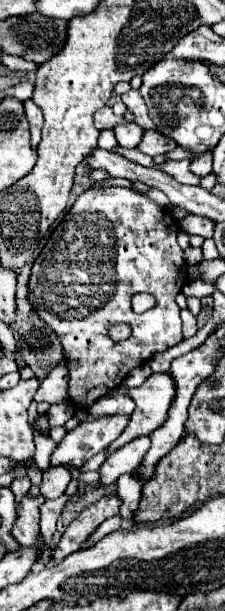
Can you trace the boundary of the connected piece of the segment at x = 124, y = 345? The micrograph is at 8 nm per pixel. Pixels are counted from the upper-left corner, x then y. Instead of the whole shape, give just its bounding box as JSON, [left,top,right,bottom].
[29,186,187,408]

